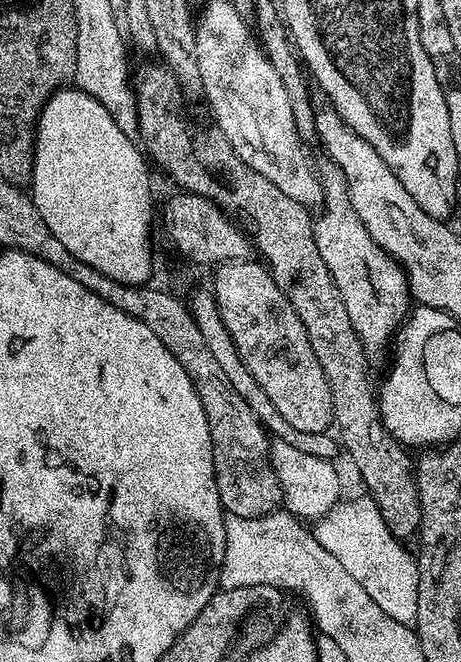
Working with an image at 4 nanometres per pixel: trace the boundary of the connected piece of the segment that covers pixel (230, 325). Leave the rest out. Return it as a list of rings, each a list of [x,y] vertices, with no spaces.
[[[225,262],[215,269],[216,281],[210,291],[226,322],[226,330],[242,358],[246,370],[254,374],[254,382],[266,390],[266,398],[274,402],[278,414],[306,434],[328,432],[333,427],[332,399],[322,365],[310,350],[310,338],[302,318],[278,290],[271,271],[263,263]]]

